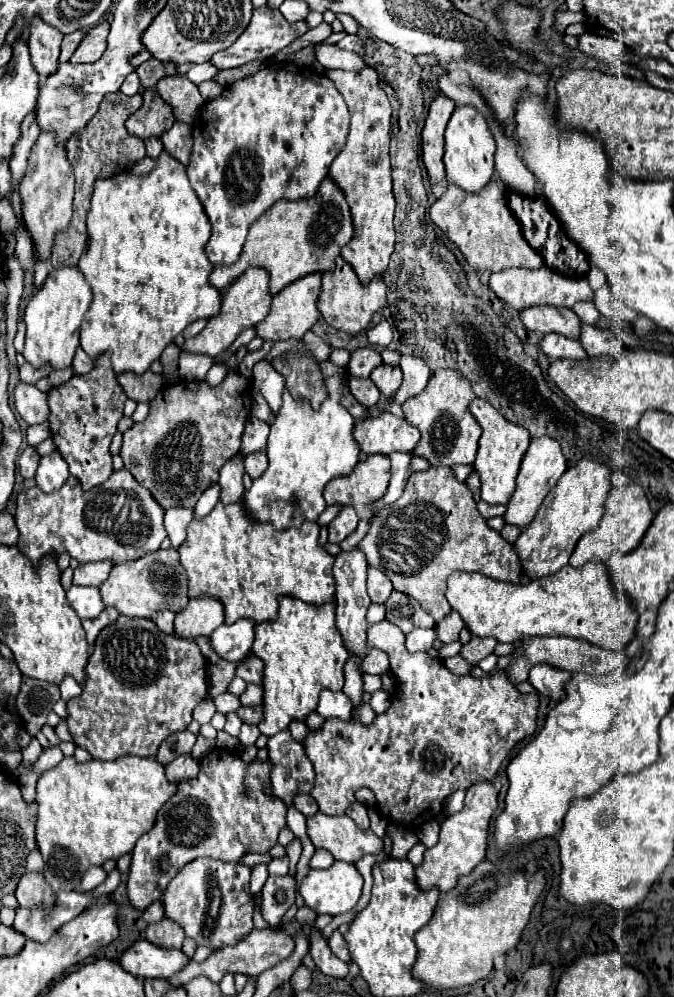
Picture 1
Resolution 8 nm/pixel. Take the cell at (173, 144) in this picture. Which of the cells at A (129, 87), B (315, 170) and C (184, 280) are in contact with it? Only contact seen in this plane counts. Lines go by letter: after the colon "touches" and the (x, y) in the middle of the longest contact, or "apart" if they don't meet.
A: apart
B: touches (192, 145)
C: touches (175, 156)

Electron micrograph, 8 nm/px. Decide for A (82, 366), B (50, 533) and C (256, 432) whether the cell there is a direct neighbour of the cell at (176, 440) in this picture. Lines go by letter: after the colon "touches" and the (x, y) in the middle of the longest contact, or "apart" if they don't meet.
A: apart
B: touches (145, 487)
C: touches (243, 433)

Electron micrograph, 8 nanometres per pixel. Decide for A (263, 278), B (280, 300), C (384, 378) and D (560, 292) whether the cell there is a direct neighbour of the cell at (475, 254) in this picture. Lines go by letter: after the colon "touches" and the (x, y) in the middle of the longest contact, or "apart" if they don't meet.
A: apart
B: apart
C: apart
D: touches (518, 266)

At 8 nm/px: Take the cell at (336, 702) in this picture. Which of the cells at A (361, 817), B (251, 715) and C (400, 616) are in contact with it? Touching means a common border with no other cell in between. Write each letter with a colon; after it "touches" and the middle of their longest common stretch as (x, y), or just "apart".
A: apart
B: apart
C: apart

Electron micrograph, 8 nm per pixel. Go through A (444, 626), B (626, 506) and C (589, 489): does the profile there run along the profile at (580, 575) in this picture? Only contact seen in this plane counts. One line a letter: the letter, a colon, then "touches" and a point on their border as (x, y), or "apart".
A: touches (460, 615)
B: touches (587, 561)
C: touches (552, 573)

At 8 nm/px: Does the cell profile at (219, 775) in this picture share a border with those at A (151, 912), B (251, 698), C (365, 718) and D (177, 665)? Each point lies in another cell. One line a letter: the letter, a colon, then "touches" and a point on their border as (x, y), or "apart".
A: touches (152, 903)
B: apart
C: apart
D: apart

